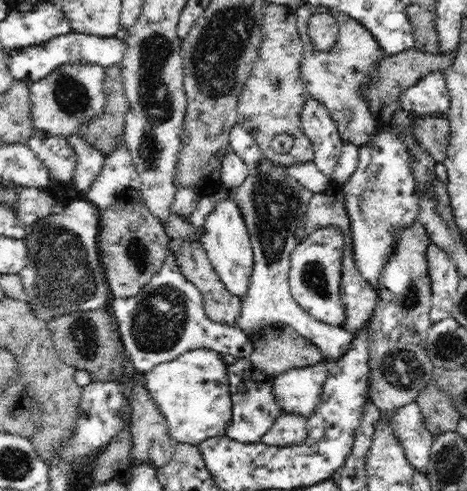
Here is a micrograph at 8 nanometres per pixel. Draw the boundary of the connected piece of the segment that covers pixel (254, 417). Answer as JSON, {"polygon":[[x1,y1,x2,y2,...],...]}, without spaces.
{"polygon":[[238,358,227,367,229,386,231,386,231,402,233,402,233,421,227,427,225,436,241,443,259,443,261,437,269,431,275,419,281,415,282,409,277,405,272,388,272,376,258,370,249,359]]}

